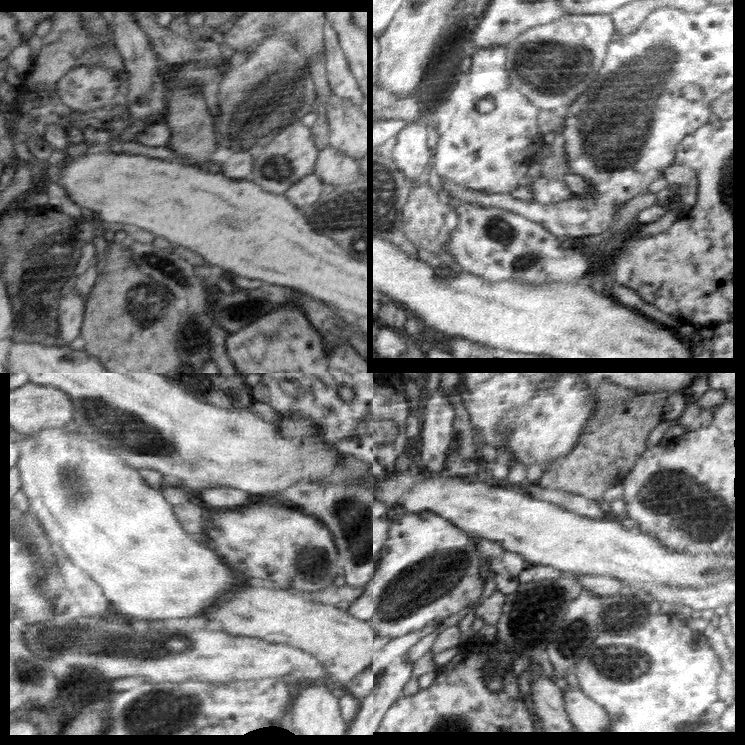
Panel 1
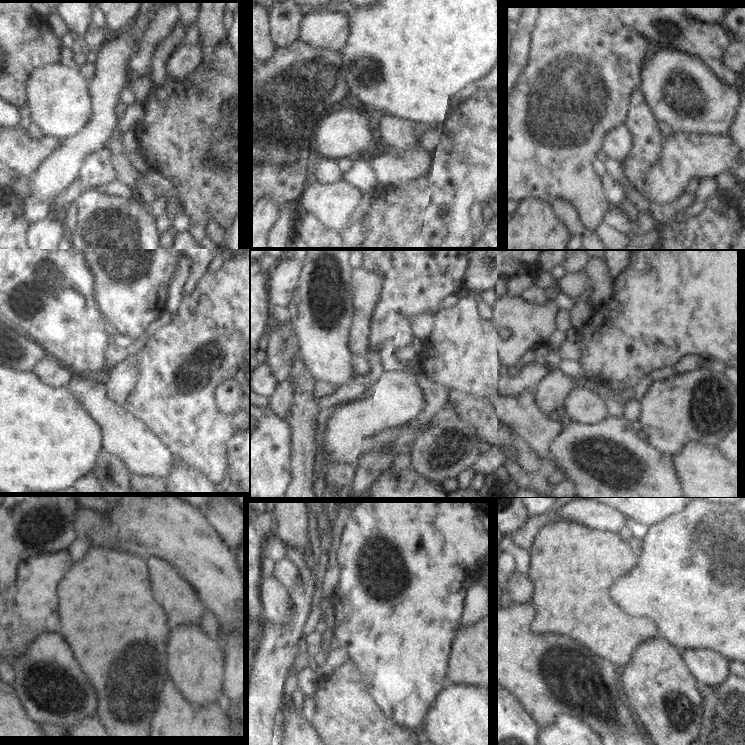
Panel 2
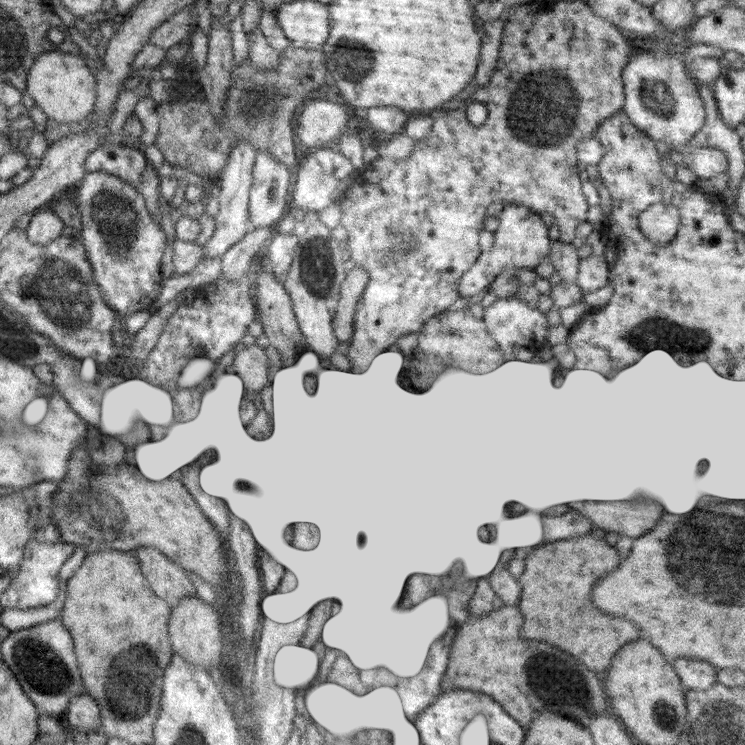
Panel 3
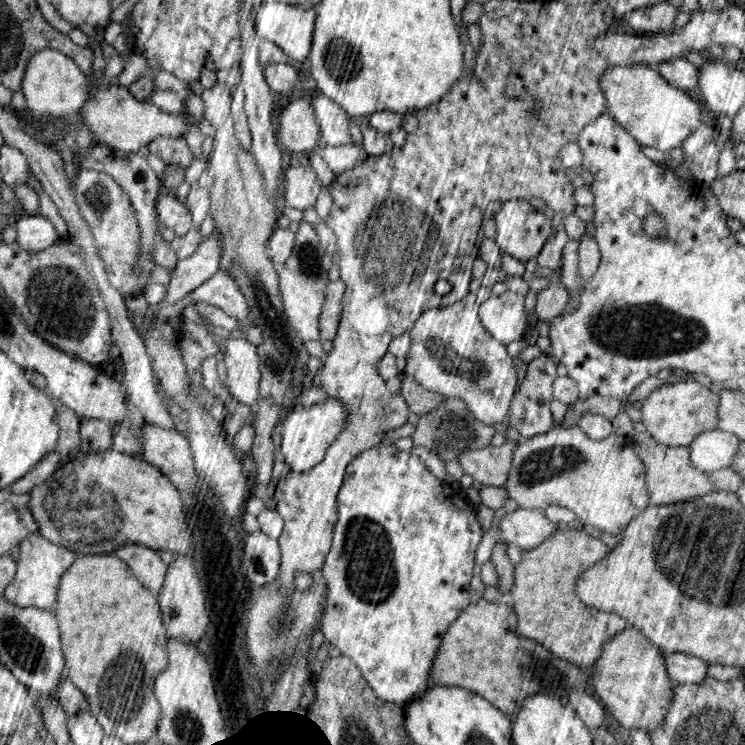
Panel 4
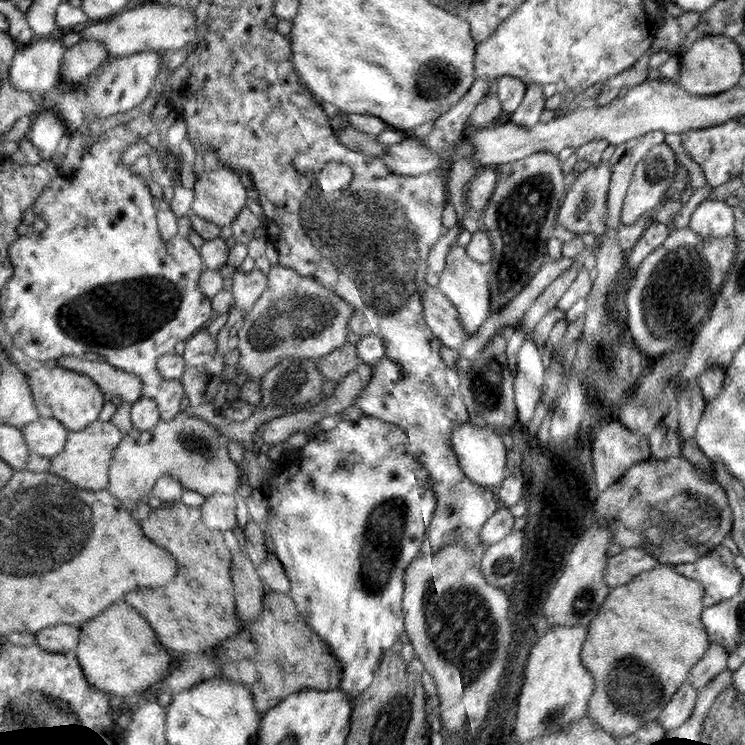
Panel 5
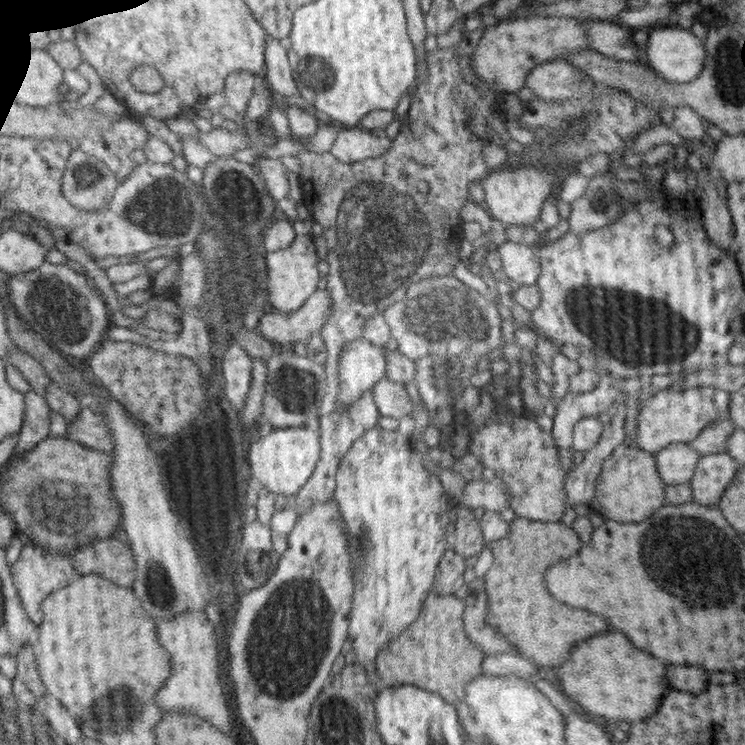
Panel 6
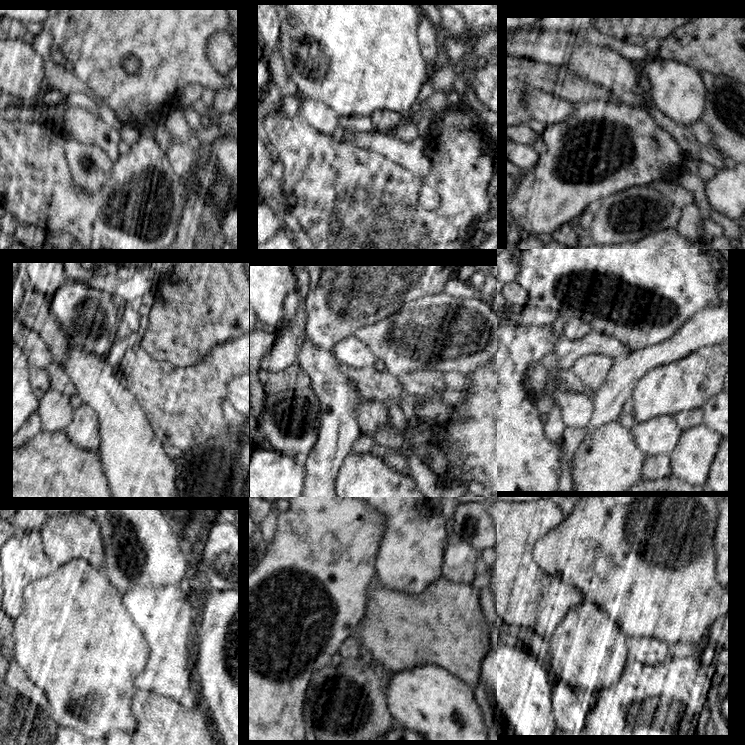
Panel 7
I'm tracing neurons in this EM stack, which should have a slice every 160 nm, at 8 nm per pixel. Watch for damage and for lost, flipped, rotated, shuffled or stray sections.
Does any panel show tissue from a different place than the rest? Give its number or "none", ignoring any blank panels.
1

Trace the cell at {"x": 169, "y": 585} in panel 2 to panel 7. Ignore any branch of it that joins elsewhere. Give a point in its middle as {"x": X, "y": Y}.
{"x": 71, "y": 537}

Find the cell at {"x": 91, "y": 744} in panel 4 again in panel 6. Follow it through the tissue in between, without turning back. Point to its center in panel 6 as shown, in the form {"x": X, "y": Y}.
{"x": 56, "y": 713}

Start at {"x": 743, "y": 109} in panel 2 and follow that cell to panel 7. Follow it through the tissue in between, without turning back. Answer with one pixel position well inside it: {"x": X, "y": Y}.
{"x": 679, "y": 93}

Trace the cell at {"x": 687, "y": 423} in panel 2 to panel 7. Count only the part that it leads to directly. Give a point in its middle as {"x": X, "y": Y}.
{"x": 684, "y": 385}

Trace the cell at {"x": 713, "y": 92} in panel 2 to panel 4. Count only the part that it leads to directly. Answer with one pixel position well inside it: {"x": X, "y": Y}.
{"x": 656, "y": 114}

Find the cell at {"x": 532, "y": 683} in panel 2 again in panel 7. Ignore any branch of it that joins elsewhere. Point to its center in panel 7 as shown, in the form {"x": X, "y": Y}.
{"x": 446, "y": 625}

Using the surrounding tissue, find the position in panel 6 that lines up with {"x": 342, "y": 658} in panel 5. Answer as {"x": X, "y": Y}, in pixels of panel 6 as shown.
{"x": 394, "y": 663}

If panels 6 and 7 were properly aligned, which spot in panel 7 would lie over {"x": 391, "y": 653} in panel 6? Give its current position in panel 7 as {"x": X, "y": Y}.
{"x": 412, "y": 641}

